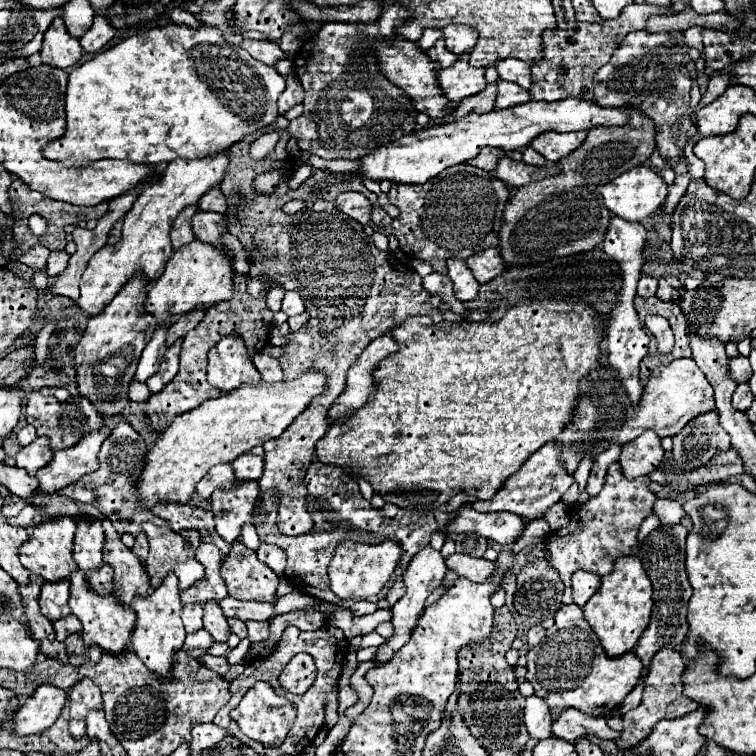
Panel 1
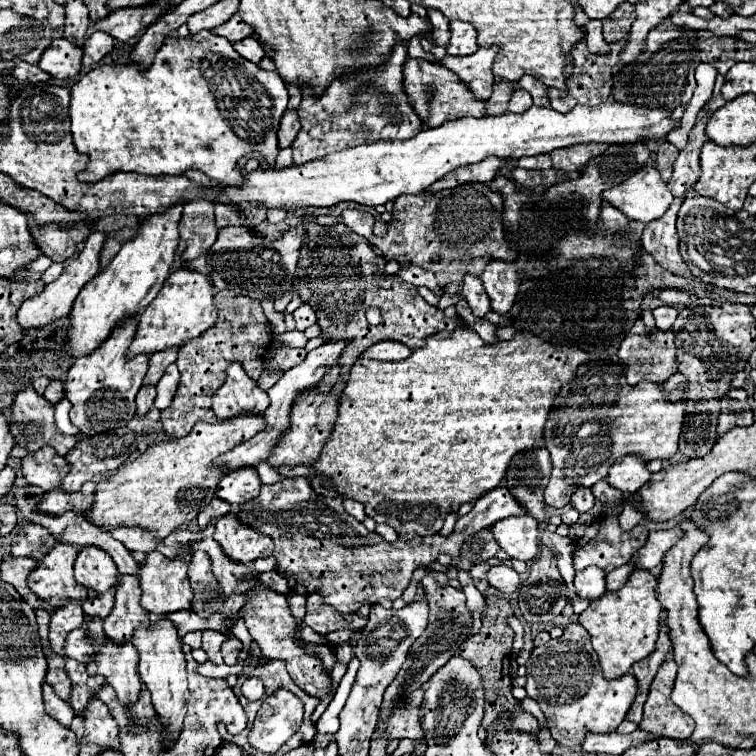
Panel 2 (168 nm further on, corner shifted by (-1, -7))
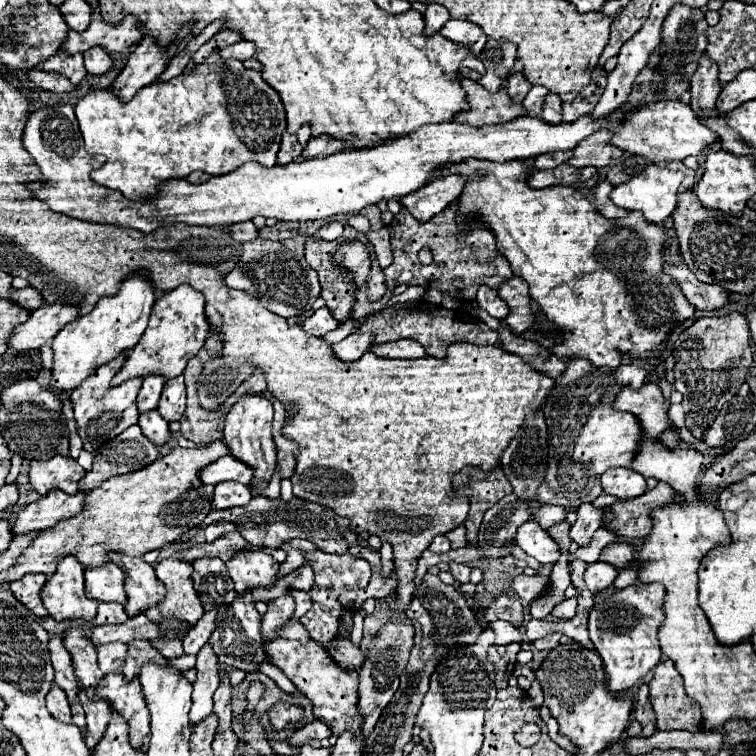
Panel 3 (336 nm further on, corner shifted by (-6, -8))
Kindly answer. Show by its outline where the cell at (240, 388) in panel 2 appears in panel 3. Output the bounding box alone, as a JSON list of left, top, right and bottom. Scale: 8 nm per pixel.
[224,394,276,486]

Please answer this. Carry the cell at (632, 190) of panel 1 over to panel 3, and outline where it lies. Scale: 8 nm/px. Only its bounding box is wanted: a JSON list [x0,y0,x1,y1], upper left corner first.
[610,164,684,224]

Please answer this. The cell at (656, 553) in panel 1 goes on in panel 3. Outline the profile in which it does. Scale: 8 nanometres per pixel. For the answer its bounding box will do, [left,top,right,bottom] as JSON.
[634,684,656,736]

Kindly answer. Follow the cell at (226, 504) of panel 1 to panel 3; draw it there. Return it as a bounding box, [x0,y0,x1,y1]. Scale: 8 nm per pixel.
[226,550,278,594]

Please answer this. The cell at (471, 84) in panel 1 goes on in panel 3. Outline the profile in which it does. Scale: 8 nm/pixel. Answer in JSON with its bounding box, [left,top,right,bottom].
[478,40,516,92]

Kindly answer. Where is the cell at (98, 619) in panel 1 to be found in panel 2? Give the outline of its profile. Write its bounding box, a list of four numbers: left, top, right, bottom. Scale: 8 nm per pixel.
[83,619,141,707]

